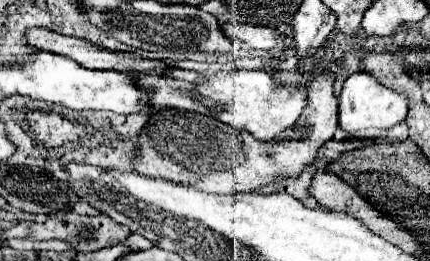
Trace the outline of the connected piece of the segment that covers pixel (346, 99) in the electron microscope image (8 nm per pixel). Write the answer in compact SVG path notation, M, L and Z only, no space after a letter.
M365 71L347 77L343 91L339 95L339 125L345 131L365 131L365 129L391 129L407 117L407 97L385 87Z

